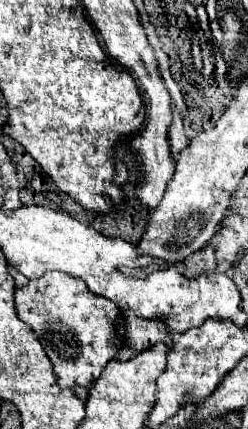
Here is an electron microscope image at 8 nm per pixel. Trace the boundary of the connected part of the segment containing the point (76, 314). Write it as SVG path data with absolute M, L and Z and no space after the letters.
M46 272L36 280L30 280L24 288L16 290L16 312L22 322L26 322L34 334L38 336L40 344L44 346L48 358L54 364L54 374L58 378L60 388L76 388L76 386L90 386L102 374L104 366L116 358L118 348L124 344L124 320L122 312L114 306L112 300L102 296L94 296L82 280L76 276L66 276L62 272Z

